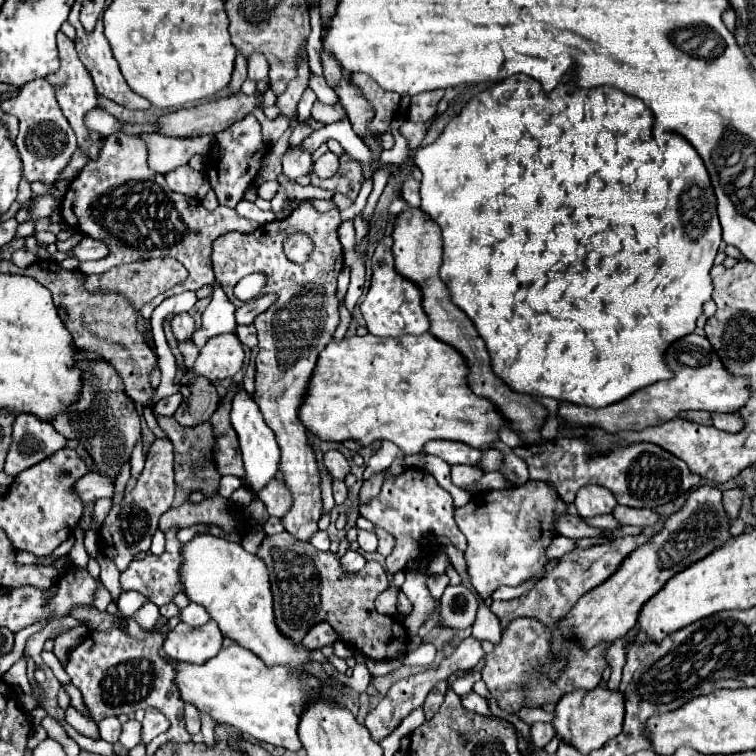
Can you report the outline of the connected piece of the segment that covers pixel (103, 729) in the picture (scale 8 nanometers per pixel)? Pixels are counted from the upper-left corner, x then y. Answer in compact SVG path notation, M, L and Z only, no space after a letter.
M107 717L99 723L99 737L107 743L117 743L121 733L121 723L117 717Z

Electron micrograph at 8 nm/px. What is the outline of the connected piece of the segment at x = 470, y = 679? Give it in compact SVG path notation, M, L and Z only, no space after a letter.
M471 673L471 675L463 677L463 679L457 679L457 681L451 685L451 689L453 689L459 697L467 697L467 695L471 693L473 683L475 683L475 681L479 681L479 679L481 679L481 677L479 677L479 673Z

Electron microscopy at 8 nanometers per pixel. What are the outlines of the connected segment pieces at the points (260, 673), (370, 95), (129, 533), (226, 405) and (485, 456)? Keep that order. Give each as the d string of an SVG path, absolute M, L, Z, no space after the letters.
M237 643L223 647L203 665L179 661L175 667L175 685L183 703L211 715L215 723L231 725L243 735L251 735L257 741L281 745L291 751L301 749L297 723L303 705L309 701L309 695L335 699L335 693L321 679L313 675L293 675L283 667L265 669L263 661L255 653Z
M355 73L351 77L351 81L363 89L363 97L371 103L371 107L375 109L375 117L367 123L367 129L375 131L379 137L389 129L393 117L397 115L399 111L399 101L401 101L401 95L393 93L393 91L385 91L385 89L379 89L379 85L375 85L375 81L371 81L369 77L363 77L363 73Z
M157 437L149 451L147 461L141 477L137 479L137 485L133 491L125 493L123 497L117 497L111 513L107 515L105 523L99 529L99 551L105 553L115 561L119 571L127 569L127 565L133 561L133 557L139 551L147 551L151 545L151 537L157 531L159 517L171 507L173 495L175 495L175 463L173 463L173 443L167 437Z
M233 383L227 389L227 395L219 401L217 411L211 417L211 425L215 425L215 437L217 437L217 445L215 445L215 463L219 465L219 473L221 475L235 475L235 477L243 477L243 467L241 467L241 459L239 459L239 441L237 441L237 433L231 427L229 421L229 411L231 411L231 399L241 391L243 387L239 383Z
M485 449L481 453L481 459L479 459L479 465L485 473L491 473L491 471L497 471L499 465L503 465L503 453L499 449Z

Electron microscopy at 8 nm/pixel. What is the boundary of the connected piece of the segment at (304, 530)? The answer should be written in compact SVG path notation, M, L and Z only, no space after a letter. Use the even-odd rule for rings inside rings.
M303 201L287 219L265 223L253 233L231 231L217 237L217 241L213 241L211 253L215 279L221 283L223 291L235 307L241 307L241 301L233 295L235 283L255 271L263 271L269 277L261 295L277 295L277 301L267 311L259 313L253 321L259 335L253 399L259 405L265 423L277 437L277 443L281 447L283 481L293 499L291 509L281 521L285 525L285 531L301 541L309 541L309 537L317 531L317 521L323 511L319 469L315 463L315 453L307 443L307 431L299 419L299 407L303 405L303 399L307 395L317 357L331 341L331 335L339 325L339 301L335 297L337 275L343 269L343 249L337 237L339 223L341 217L337 207L321 213L313 207L313 201ZM293 233L305 233L315 245L313 253L303 265L293 263L283 251L283 241Z

